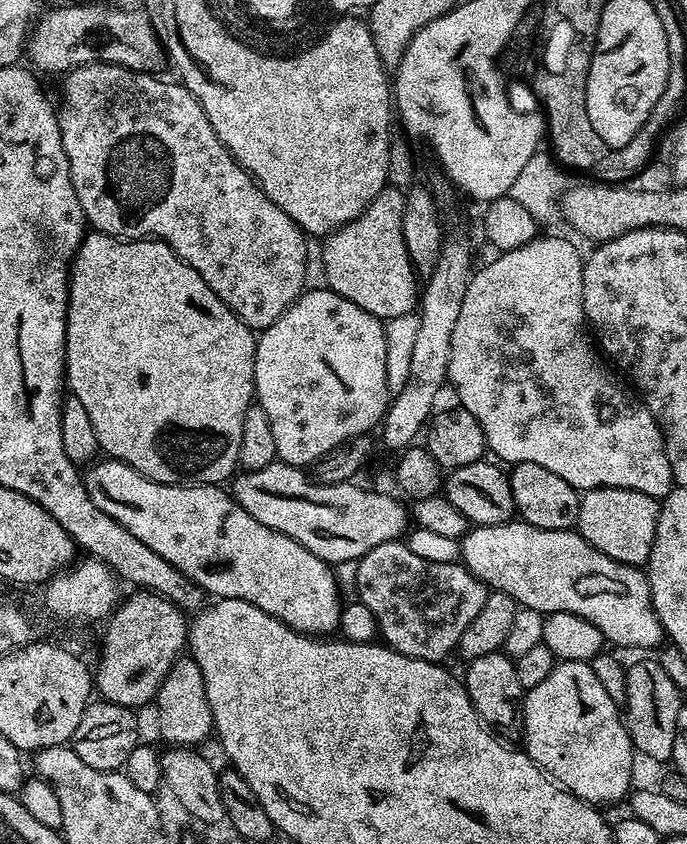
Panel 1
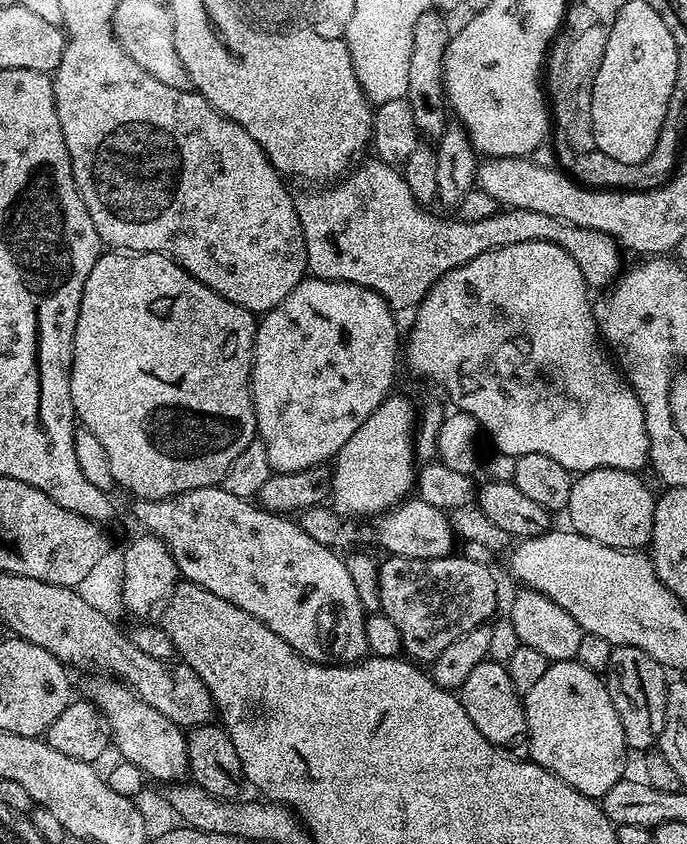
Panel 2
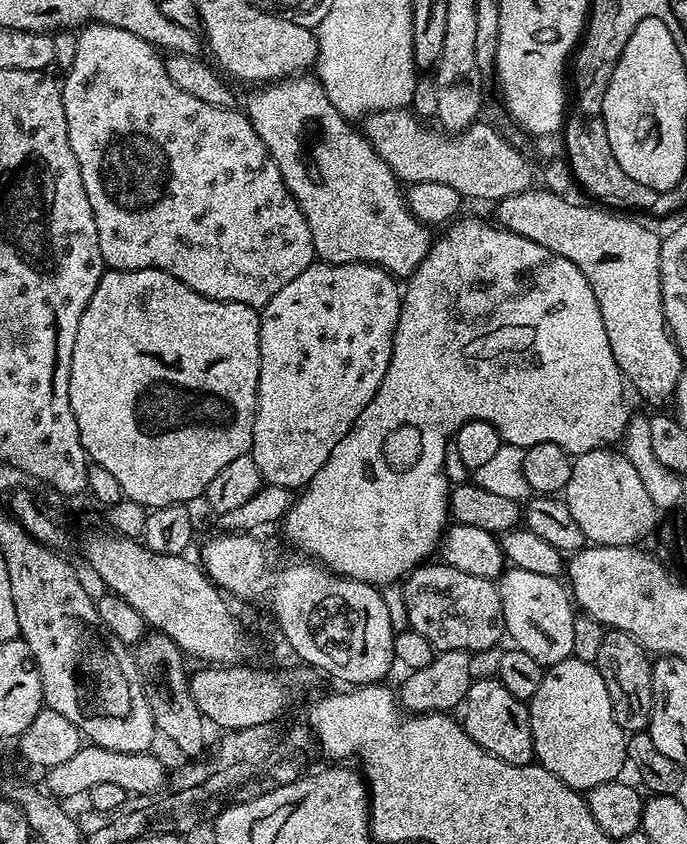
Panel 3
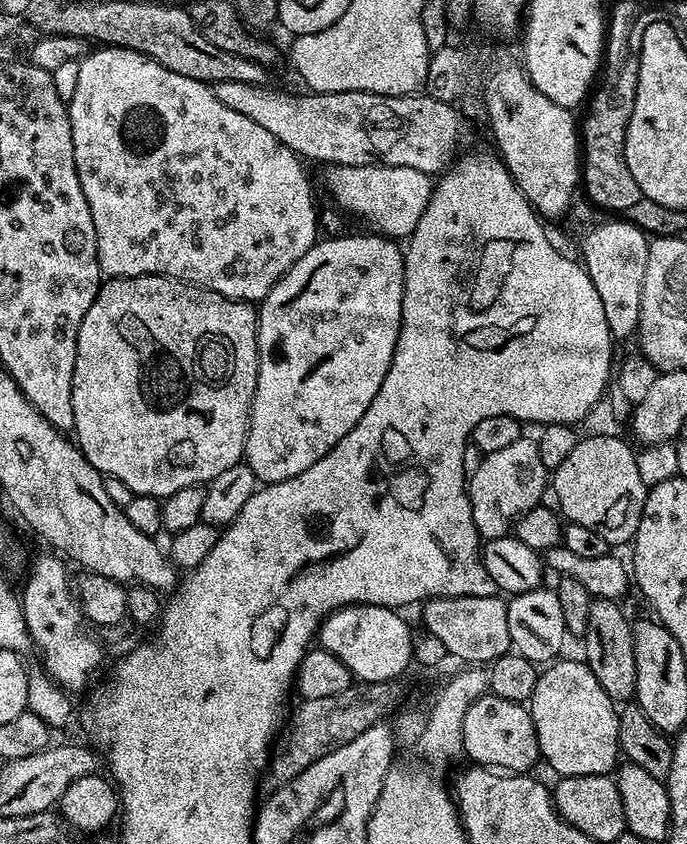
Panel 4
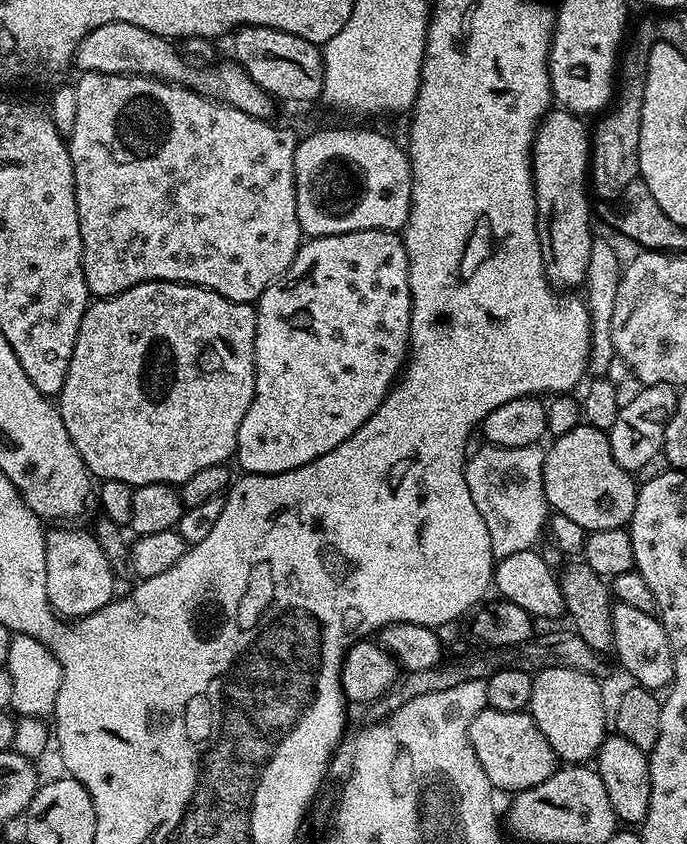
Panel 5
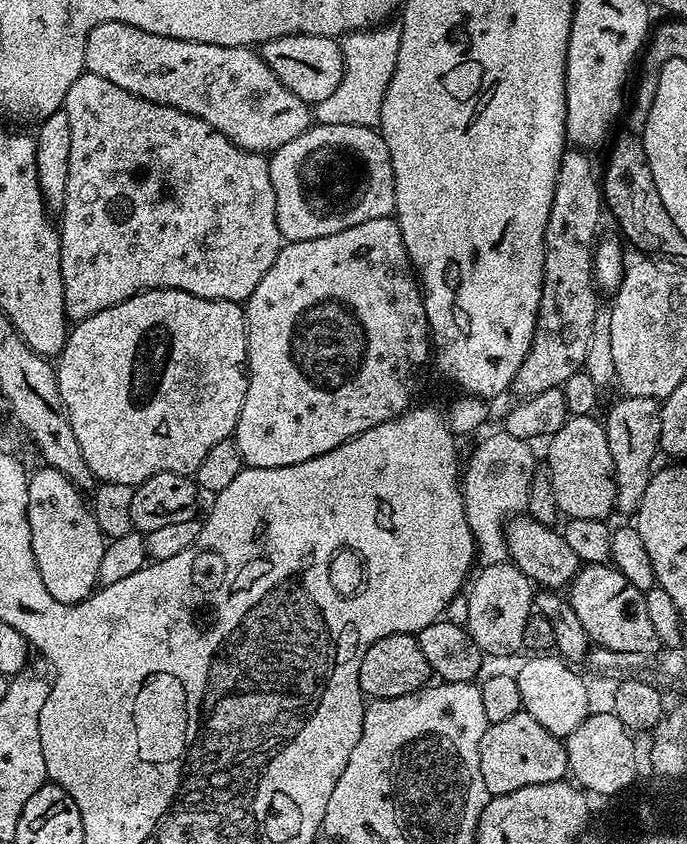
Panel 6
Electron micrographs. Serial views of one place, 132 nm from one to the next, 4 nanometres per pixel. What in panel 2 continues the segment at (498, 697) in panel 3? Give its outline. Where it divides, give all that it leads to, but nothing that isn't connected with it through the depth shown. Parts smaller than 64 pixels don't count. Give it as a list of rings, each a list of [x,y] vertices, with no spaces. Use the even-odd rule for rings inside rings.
[[[489,658],[478,662],[478,666],[474,666],[472,673],[466,677],[466,682],[462,682],[458,695],[466,714],[470,714],[470,722],[478,726],[478,734],[482,734],[482,738],[489,740],[495,748],[516,750],[512,748],[523,749],[527,745],[528,723],[524,702],[501,661]]]

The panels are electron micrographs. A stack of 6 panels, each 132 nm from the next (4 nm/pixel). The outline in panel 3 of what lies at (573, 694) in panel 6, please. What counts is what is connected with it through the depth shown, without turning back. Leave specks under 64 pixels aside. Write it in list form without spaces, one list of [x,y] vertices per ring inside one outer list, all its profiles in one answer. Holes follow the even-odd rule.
[[[569,658],[549,667],[542,678],[542,686],[538,686],[538,694],[534,694],[528,704],[528,713],[535,759],[550,770],[550,774],[566,782],[566,786],[577,790],[602,786],[602,782],[617,779],[620,771],[626,768],[626,734],[618,722],[614,722],[610,690],[606,690],[606,682],[595,664]]]

